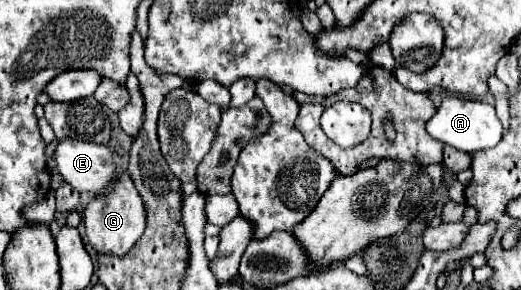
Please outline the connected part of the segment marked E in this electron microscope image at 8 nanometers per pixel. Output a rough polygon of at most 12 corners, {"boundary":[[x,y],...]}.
{"boundary":[[57,140],[55,162],[79,192],[101,194],[115,180],[107,146]]}

